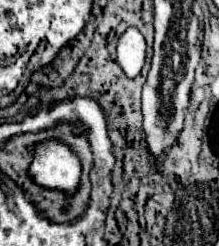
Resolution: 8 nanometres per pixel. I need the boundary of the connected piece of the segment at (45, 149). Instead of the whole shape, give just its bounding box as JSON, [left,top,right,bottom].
[28,138,82,196]

